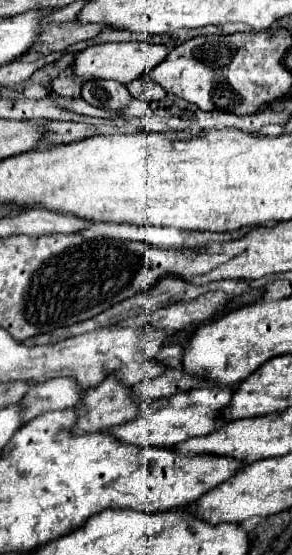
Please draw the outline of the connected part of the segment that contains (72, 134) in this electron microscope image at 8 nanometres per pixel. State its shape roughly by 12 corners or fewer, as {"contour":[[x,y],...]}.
{"contour":[[47,122],[47,142],[69,144],[95,134],[81,122]]}

